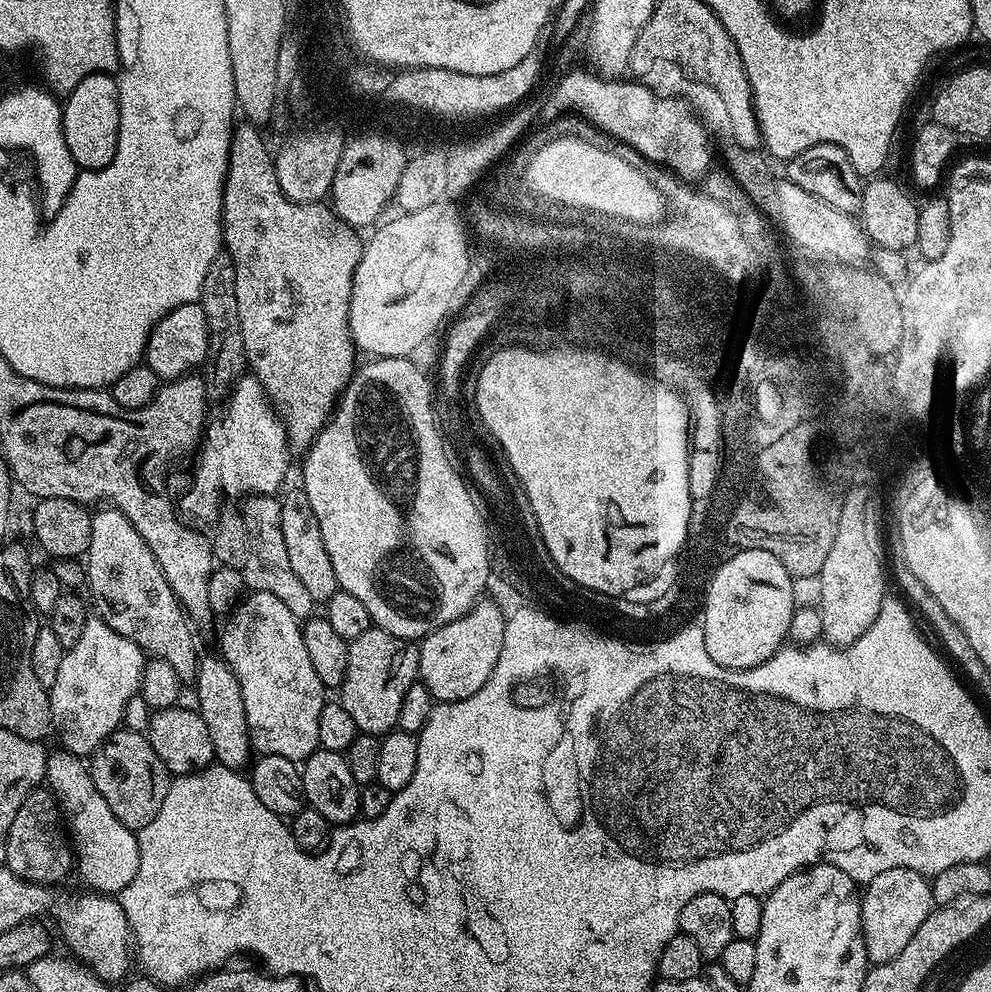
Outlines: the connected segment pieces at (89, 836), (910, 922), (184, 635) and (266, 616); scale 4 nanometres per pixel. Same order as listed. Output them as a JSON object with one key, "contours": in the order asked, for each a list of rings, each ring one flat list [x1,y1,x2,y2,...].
{"contours":[[[64,750,61,753,61,756,51,757,46,784,60,806,62,819,70,833,75,867,78,872,80,868,80,876,91,891,119,894,134,882,134,874,138,874,137,833,114,818,114,810,106,806,106,798,102,798,98,786,94,786,91,767,72,752]],[[905,868,885,870,878,874,863,889,860,897,860,917,862,918,862,934,869,961,873,965,890,962,890,958,898,958,902,950,914,938,918,926,926,922,926,918,934,911,932,903,932,885,929,877]],[[104,506,92,512,92,533,86,553,86,588,92,591,91,603,94,608,96,603,95,611,106,622,106,626,110,626,110,630,133,640,149,657,170,662,170,666,174,666,174,674,178,674,181,682,195,681,198,651,196,640,188,629,189,617,174,590,170,590,170,582,166,582,150,546,146,546,142,534,134,530,130,518,126,518,126,514,117,508]],[[253,591,224,621,218,652,238,678,253,749,265,756,307,760,320,747,318,714,326,703,326,689,306,654,301,621,274,594]]]}

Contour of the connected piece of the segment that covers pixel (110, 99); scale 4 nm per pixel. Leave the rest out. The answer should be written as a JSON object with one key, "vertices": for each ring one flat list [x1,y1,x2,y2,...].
{"vertices":[[94,73,80,80,63,103,63,132,66,144,81,171,105,169,117,153,120,133,119,83,111,73]]}

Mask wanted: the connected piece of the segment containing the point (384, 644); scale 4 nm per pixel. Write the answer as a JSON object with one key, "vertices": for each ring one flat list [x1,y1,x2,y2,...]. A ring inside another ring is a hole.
{"vertices":[[375,626,351,640,346,678,340,683,338,702,349,712,350,718,354,718,357,733,383,737,393,731,398,725,402,698,406,698,406,690,417,683,419,671,420,649,413,641,403,640]]}

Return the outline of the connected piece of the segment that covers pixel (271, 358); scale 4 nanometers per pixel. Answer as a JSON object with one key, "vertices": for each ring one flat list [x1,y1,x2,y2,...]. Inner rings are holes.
{"vertices":[[240,122,233,127,232,141,228,151,228,174,224,178,224,219,222,221,222,244,226,255,234,262,234,294,238,294,238,318,242,322,242,342,246,346,246,358,251,375,264,388,268,400,272,403,284,429,288,432,289,449,307,450,316,439,316,435,324,429,328,417,332,415,348,381,358,367,358,349,352,342,352,332,348,329,348,298,352,292,352,275,360,261,362,240,359,240,357,229,339,219,331,207,319,204,295,204,282,194,276,177,276,165,273,153,268,153,264,140,260,137,261,129,255,124]]}

